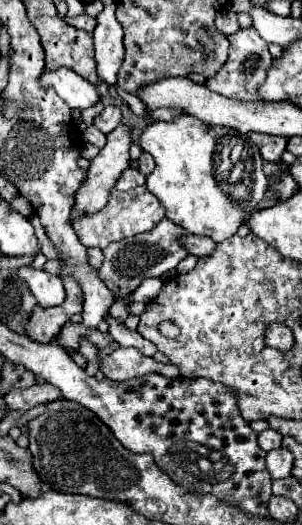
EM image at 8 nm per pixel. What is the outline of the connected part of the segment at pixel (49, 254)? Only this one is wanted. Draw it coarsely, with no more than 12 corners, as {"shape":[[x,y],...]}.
{"shape":[[30,216],[40,252],[48,260],[57,260],[49,241],[39,216]]}

